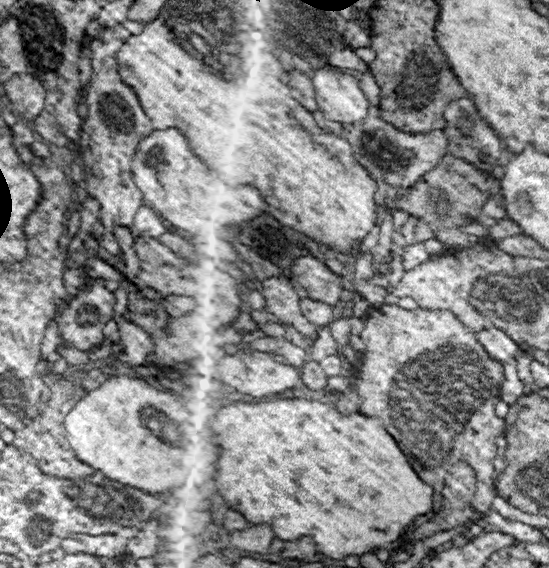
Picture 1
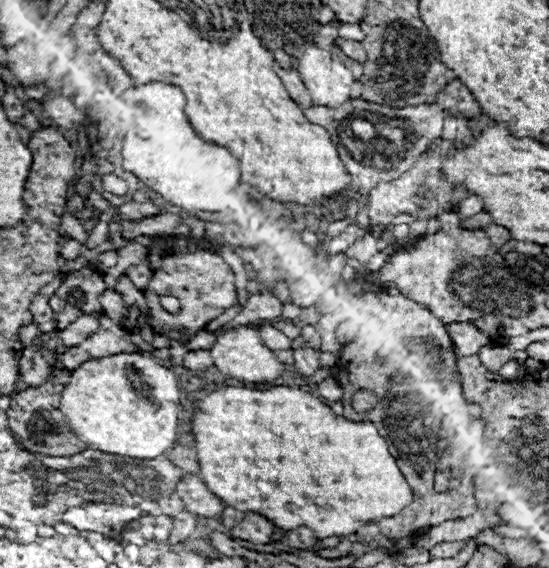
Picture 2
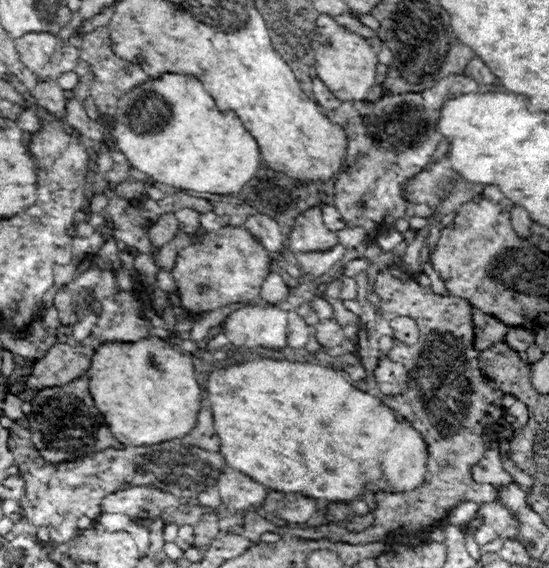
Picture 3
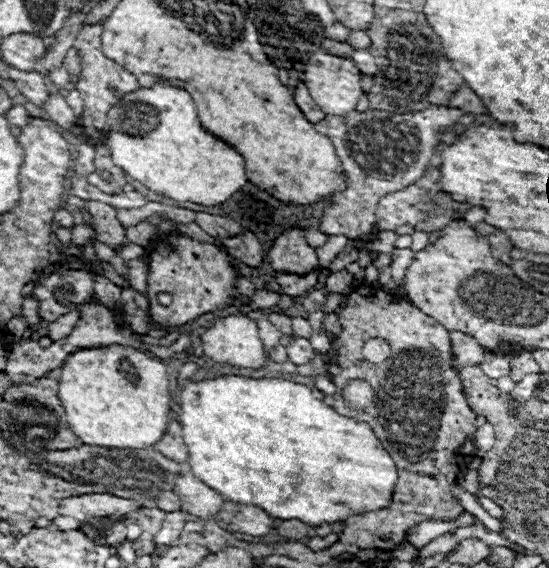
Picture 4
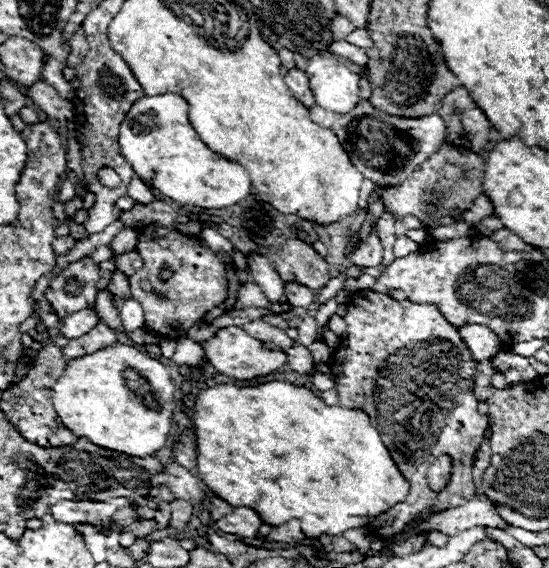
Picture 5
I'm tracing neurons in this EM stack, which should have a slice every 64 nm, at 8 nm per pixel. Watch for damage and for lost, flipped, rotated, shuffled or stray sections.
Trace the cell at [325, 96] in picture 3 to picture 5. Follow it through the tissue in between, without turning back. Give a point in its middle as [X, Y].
[298, 83]

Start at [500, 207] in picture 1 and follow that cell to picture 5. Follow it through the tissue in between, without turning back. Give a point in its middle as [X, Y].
[481, 209]

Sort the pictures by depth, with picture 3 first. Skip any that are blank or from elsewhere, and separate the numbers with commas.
3, 4, 2, 5, 1

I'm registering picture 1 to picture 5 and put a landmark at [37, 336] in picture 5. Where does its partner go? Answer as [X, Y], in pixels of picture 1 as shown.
[49, 370]

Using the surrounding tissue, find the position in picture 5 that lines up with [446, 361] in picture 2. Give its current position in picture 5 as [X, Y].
[454, 367]

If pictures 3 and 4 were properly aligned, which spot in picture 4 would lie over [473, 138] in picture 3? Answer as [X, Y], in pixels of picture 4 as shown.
[457, 163]

